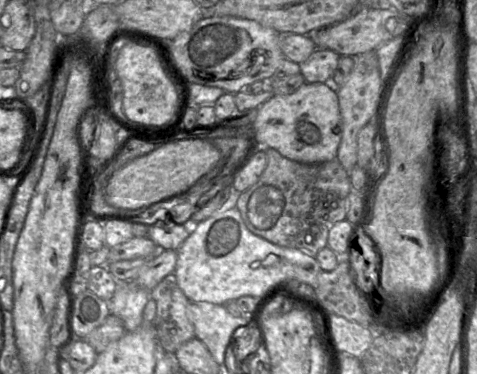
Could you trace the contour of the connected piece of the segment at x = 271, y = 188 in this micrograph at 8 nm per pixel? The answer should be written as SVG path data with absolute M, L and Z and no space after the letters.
M273 148L263 149L267 166L258 181L240 193L236 208L253 234L276 245L316 256L327 246L333 225L346 219L347 197L351 191L349 174L337 158L305 164L288 159Z

